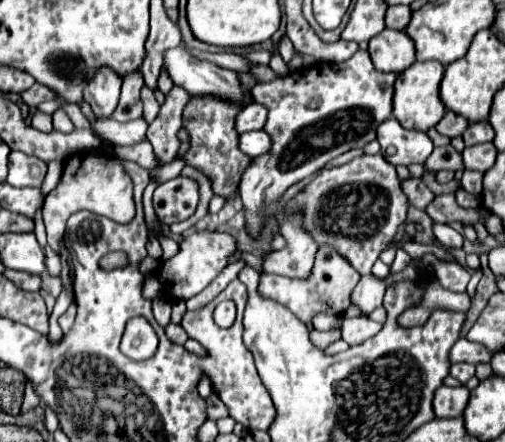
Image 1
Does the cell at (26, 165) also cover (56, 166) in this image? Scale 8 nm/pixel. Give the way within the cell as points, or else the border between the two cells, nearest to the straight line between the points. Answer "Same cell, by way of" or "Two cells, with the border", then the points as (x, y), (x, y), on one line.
Two cells, with the border (41, 188), (41, 185), (44, 181), (45, 175), (48, 170), (47, 164)

